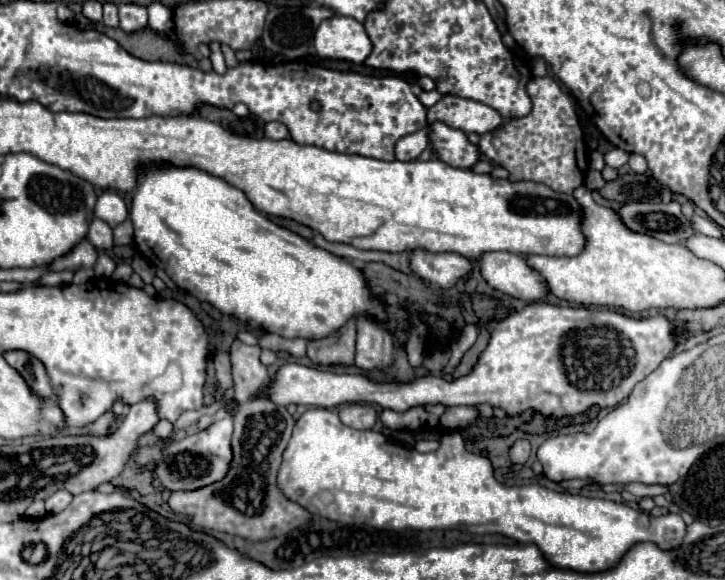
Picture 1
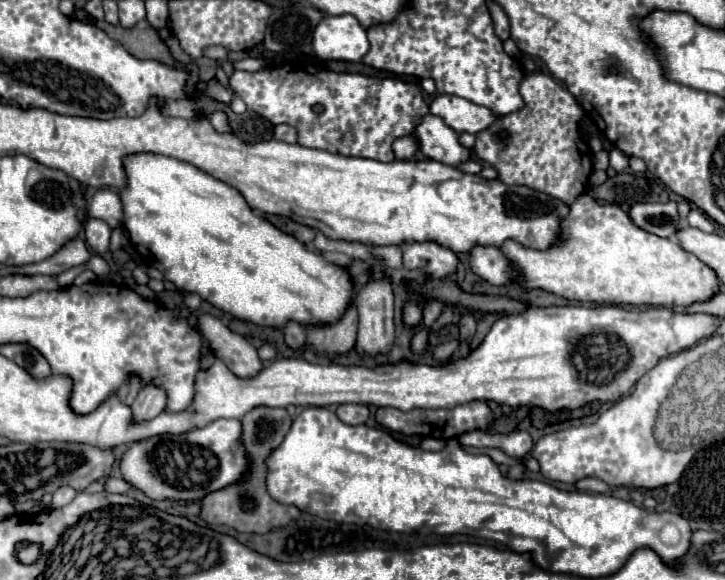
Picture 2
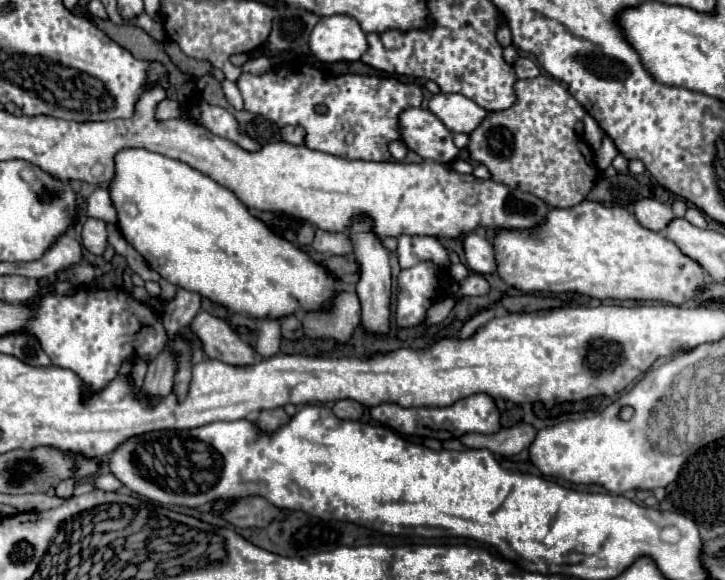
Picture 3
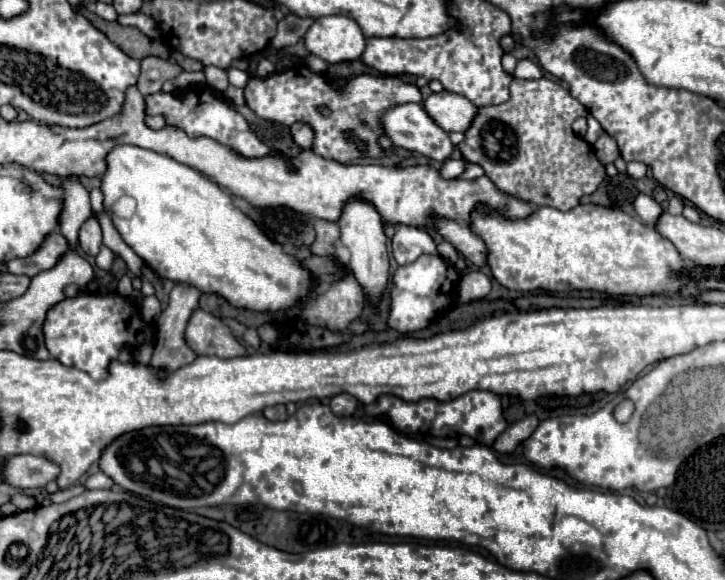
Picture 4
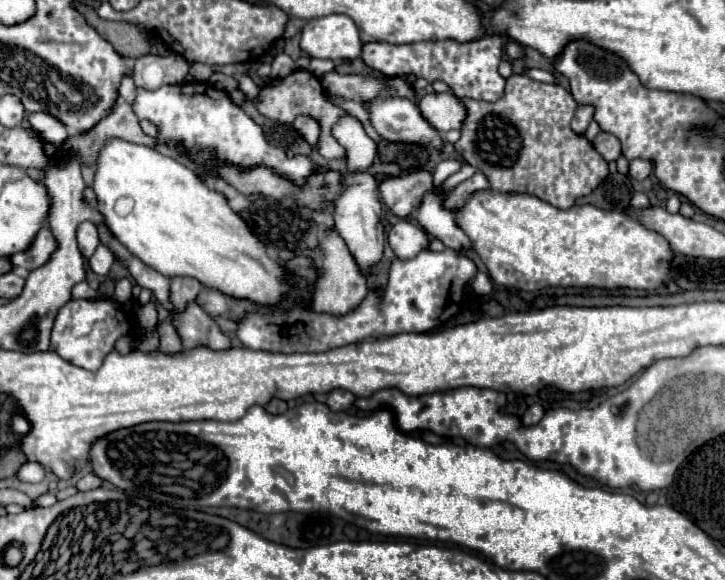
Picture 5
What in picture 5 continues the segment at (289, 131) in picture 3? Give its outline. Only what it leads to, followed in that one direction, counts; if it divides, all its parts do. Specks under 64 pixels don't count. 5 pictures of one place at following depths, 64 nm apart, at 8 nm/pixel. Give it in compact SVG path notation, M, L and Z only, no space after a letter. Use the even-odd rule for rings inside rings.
M298 116L294 120L294 128L296 132L300 132L300 136L310 144L310 146L316 146L318 142L318 136L320 136L320 126L316 120L308 118L308 116Z

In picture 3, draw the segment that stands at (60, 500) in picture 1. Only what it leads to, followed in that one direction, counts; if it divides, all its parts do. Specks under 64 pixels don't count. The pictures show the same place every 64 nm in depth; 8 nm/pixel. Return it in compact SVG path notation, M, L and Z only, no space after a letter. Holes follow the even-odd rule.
M64 480L64 482L60 482L60 484L56 486L56 496L58 496L58 498L62 498L62 500L72 498L74 486L76 486L76 482L74 482L74 480Z

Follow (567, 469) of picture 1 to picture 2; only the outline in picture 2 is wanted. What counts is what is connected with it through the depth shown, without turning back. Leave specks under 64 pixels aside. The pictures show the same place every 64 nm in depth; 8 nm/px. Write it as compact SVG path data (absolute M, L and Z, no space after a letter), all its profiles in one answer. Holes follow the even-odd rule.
M694 346L676 356L664 358L660 364L656 364L656 368L646 372L636 382L634 390L626 398L618 400L610 410L606 410L596 420L596 424L568 428L540 438L532 454L540 462L540 472L544 474L544 478L574 484L580 478L596 476L612 486L622 484L640 488L668 486L676 482L692 462L696 450L688 448L682 452L670 452L656 442L652 428L656 424L658 410L670 394L670 388L676 384L680 372L700 356L702 346Z

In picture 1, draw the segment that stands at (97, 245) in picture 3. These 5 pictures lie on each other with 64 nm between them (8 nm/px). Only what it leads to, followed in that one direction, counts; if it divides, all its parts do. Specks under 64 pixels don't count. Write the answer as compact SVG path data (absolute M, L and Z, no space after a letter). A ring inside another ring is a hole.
M94 218L92 224L90 224L90 230L88 230L88 240L96 246L98 252L106 252L106 250L112 250L114 246L114 238L112 238L112 228L100 220L100 218Z

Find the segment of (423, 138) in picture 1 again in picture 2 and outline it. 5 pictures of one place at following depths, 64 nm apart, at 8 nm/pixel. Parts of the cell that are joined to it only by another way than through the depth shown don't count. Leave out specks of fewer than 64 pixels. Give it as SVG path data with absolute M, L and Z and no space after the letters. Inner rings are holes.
M404 136L404 138L398 138L394 144L392 144L392 150L396 154L398 160L410 160L418 150L420 150L420 142L416 140L416 136Z

